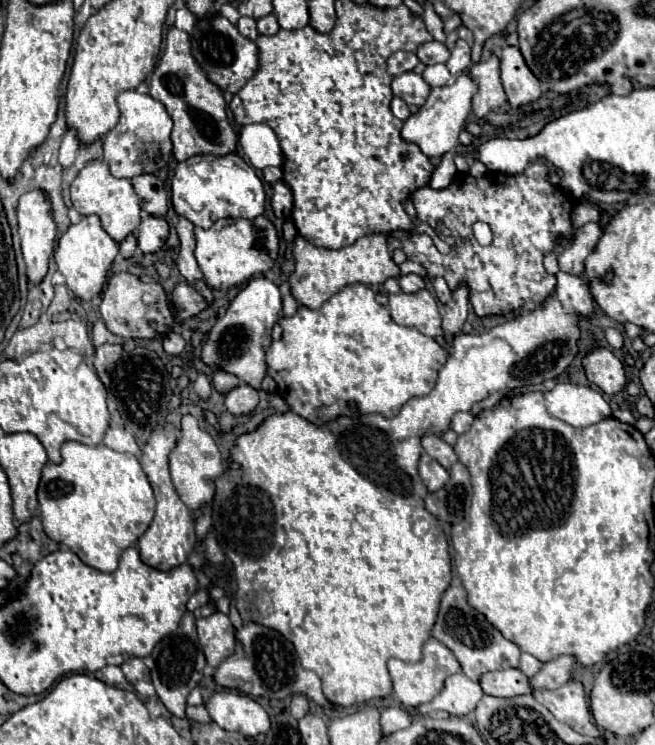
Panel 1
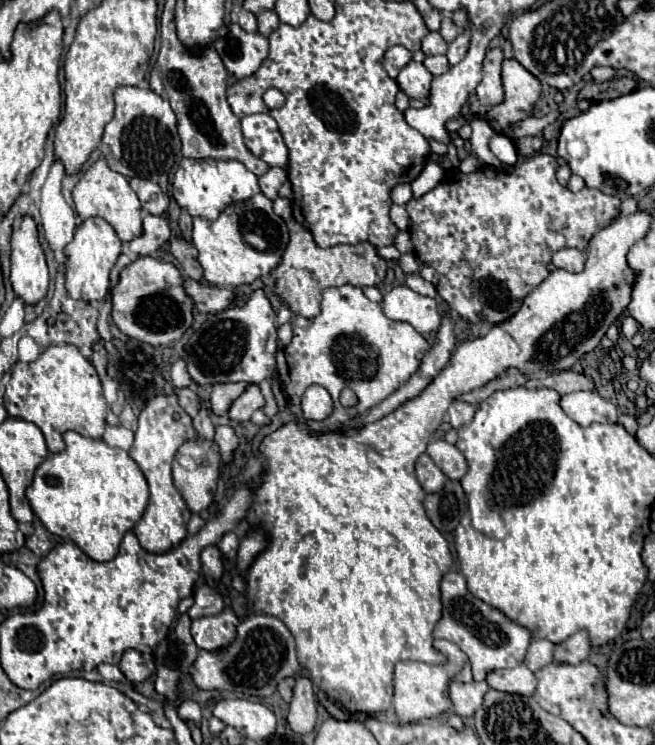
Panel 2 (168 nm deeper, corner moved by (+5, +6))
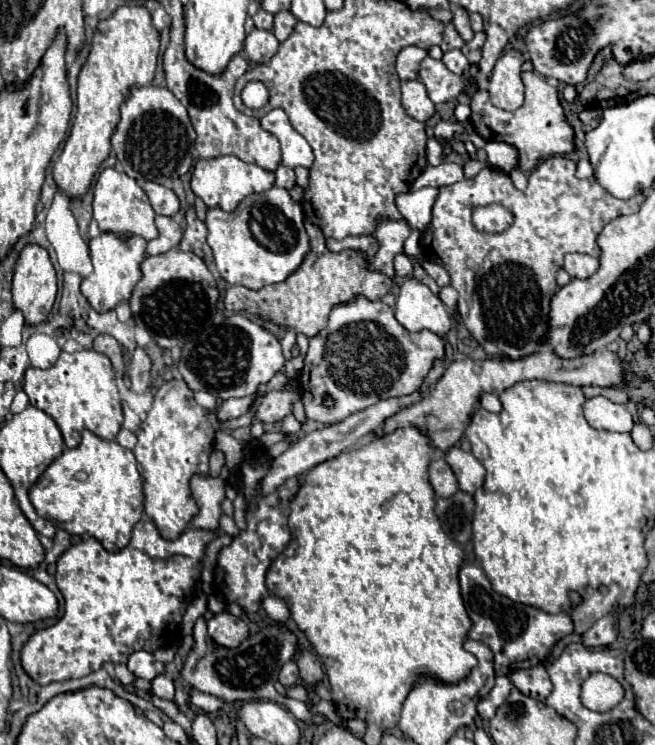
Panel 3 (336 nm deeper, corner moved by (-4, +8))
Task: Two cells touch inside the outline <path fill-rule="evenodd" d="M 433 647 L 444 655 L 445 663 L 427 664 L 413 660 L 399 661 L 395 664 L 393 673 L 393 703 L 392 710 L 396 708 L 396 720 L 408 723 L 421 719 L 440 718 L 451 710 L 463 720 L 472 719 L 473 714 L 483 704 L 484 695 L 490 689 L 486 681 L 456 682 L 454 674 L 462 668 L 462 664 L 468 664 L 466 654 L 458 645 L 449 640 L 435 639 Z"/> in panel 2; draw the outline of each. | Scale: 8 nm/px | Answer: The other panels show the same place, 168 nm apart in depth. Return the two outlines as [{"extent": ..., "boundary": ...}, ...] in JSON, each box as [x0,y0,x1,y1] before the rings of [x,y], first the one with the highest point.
[{"extent":[392,639,468,723],"boundary":[[[435,639],[433,647],[444,655],[445,663],[427,664],[413,660],[399,661],[395,664],[393,673],[393,703],[392,710],[396,708],[396,720],[408,723],[421,719],[440,718],[451,710],[449,702],[449,685],[454,680],[456,672],[462,668],[462,664],[468,664],[466,654],[460,650],[458,645],[449,640]]]},{"extent":[449,679,490,721],"boundary":[[[458,679],[450,681],[449,702],[451,702],[451,711],[468,721],[472,719],[473,714],[483,704],[484,695],[490,689],[486,681],[456,682]]]}]

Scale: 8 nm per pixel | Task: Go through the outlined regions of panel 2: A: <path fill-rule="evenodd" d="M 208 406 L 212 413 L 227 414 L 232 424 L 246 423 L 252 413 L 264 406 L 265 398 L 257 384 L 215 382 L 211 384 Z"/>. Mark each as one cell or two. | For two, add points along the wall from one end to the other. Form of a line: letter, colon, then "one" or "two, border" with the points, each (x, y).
A: two, border (249, 385), (227, 407), (227, 413)

